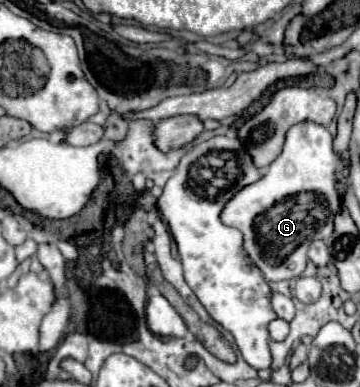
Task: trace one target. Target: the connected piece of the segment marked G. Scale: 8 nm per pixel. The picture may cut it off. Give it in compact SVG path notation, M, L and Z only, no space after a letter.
M297 123L289 129L281 155L261 179L243 187L225 203L221 221L243 233L245 253L267 281L299 277L307 265L309 243L333 233L333 215L341 205L341 195L335 189L337 167L339 159L333 151L331 133L323 125Z

